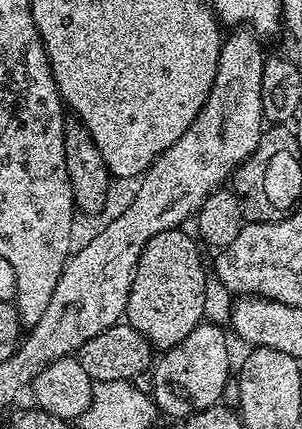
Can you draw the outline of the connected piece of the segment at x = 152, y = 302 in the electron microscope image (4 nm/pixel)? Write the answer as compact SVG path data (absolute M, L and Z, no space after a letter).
M181 227L168 229L145 244L133 272L131 291L127 295L124 320L157 351L183 343L183 339L187 339L187 335L191 335L191 331L206 320L202 246L196 240L193 242L185 231Z

